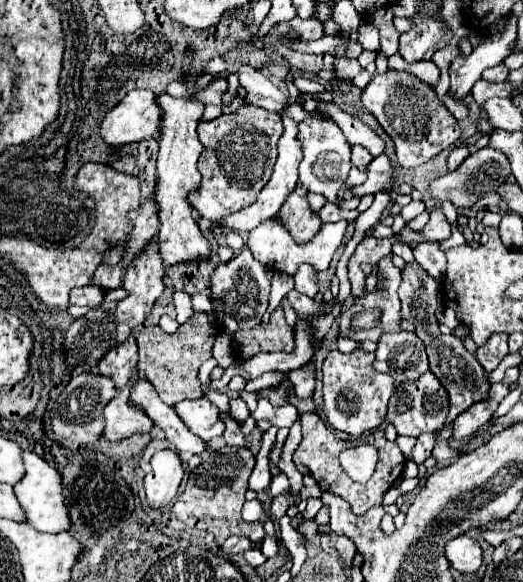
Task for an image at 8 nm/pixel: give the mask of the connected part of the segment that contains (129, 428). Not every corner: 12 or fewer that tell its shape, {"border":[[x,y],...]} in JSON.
{"border":[[137,375],[107,403],[103,439],[147,433],[155,423],[129,403]]}

